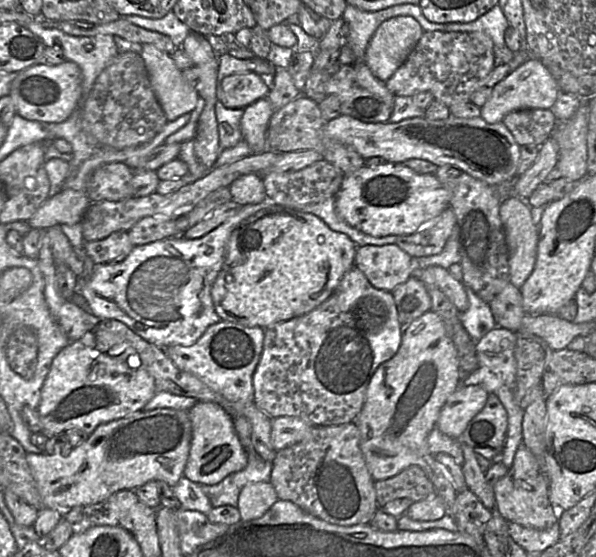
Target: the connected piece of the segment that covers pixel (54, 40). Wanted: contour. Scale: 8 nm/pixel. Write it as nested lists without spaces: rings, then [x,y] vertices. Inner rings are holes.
[[[36,22],[29,23],[25,28],[39,36],[46,47],[60,47],[66,56],[66,60],[72,61],[80,67],[82,95],[79,100],[79,107],[83,107],[93,83],[95,83],[100,73],[120,53],[113,35],[73,36]]]

